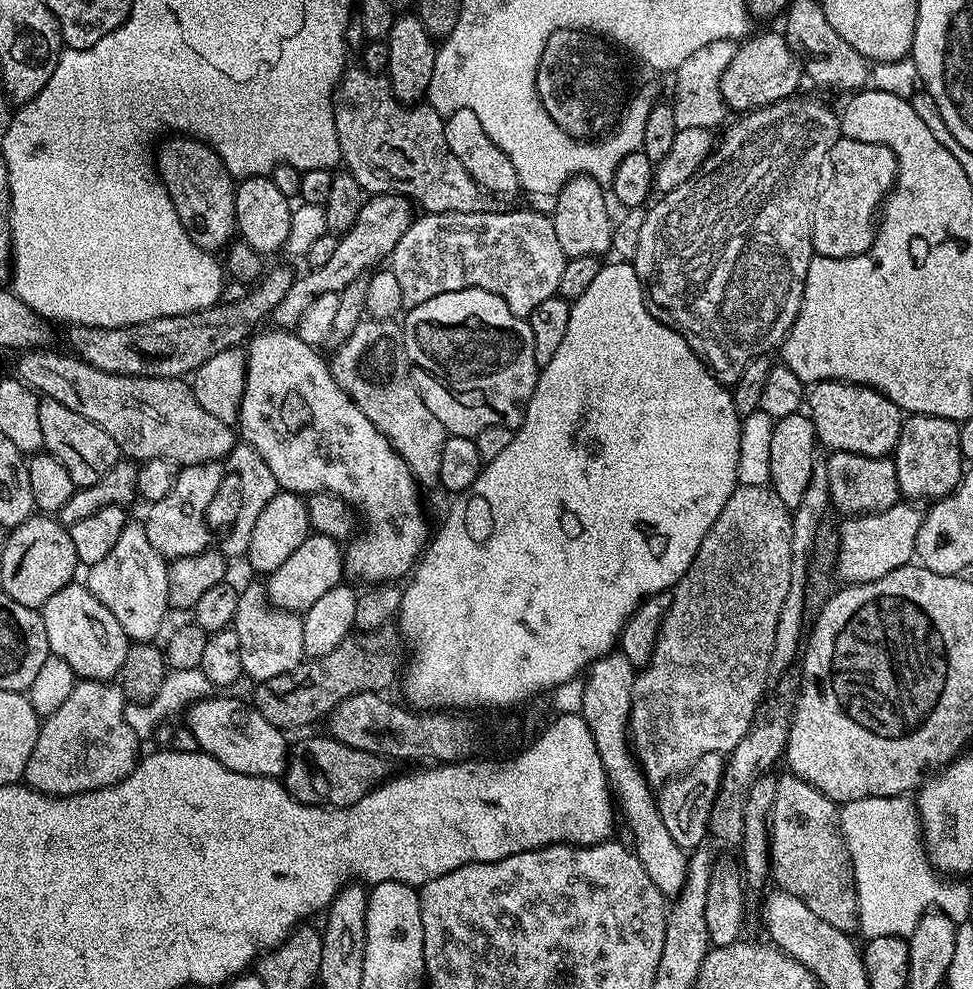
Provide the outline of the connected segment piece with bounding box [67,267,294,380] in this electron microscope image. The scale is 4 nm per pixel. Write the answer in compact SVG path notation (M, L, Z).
M269 267L258 283L239 302L225 304L217 302L197 312L187 312L166 318L154 318L150 322L122 326L121 328L91 328L81 324L69 327L68 344L73 353L85 360L90 366L98 370L106 370L110 374L123 376L153 376L154 378L174 378L175 380L187 377L202 366L202 362L210 362L214 354L222 354L222 350L241 347L253 335L256 323L260 319L271 317L274 306L286 298L286 290L290 290L294 272L288 268Z

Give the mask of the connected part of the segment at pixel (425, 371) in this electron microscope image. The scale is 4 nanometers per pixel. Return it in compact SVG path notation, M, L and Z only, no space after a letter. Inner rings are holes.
M477 288L454 290L450 294L438 294L438 298L430 298L430 302L422 302L422 306L407 309L406 315L408 317L402 320L404 355L409 365L411 365L410 375L412 382L415 391L419 392L421 398L426 402L430 414L434 414L434 418L438 418L438 422L442 422L445 433L475 438L479 432L486 430L490 426L503 424L504 427L513 430L519 428L524 420L526 406L534 394L534 386L538 375L536 359L534 358L534 334L530 334L527 319L514 314L514 310L510 310L510 306L506 306L506 302L502 298L498 298L498 294L490 294L490 290L478 290Z

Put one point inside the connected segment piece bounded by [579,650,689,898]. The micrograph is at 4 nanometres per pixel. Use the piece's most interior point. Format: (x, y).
(607, 695)

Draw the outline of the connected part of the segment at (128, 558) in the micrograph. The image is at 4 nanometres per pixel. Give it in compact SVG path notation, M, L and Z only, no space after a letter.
M129 522L118 534L118 542L114 542L114 550L102 558L102 562L91 565L87 569L86 586L118 618L122 630L132 642L152 642L157 639L164 619L170 613L168 602L168 566L169 561L154 546L150 546L150 538L146 538L143 523Z

